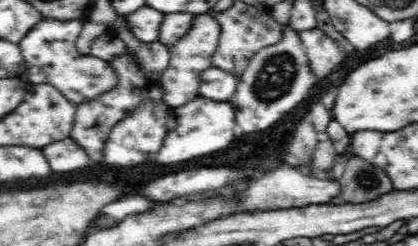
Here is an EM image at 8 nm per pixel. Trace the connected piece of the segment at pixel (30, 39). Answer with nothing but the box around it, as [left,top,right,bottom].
[19,19,117,106]

